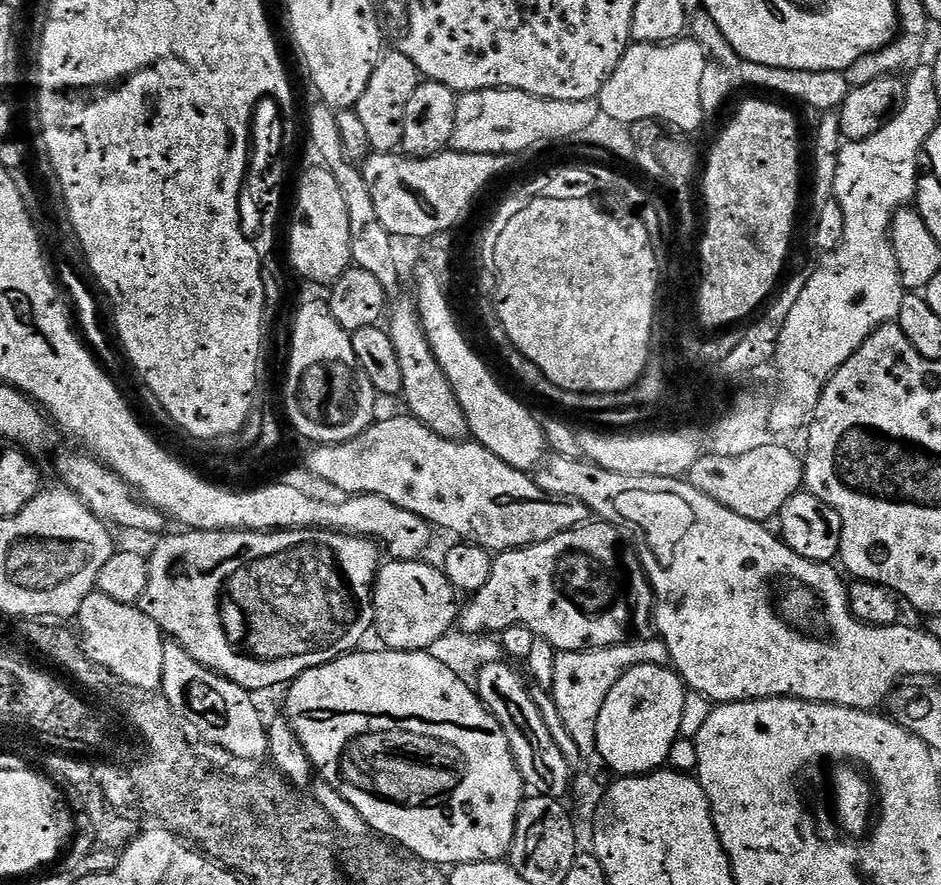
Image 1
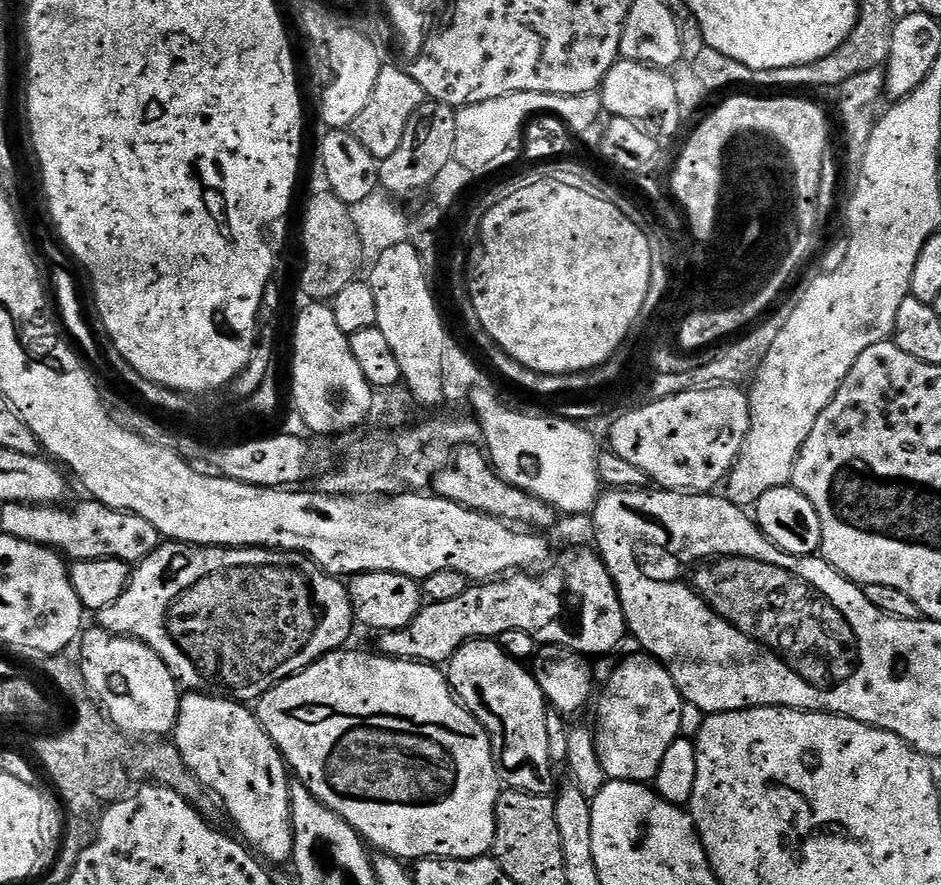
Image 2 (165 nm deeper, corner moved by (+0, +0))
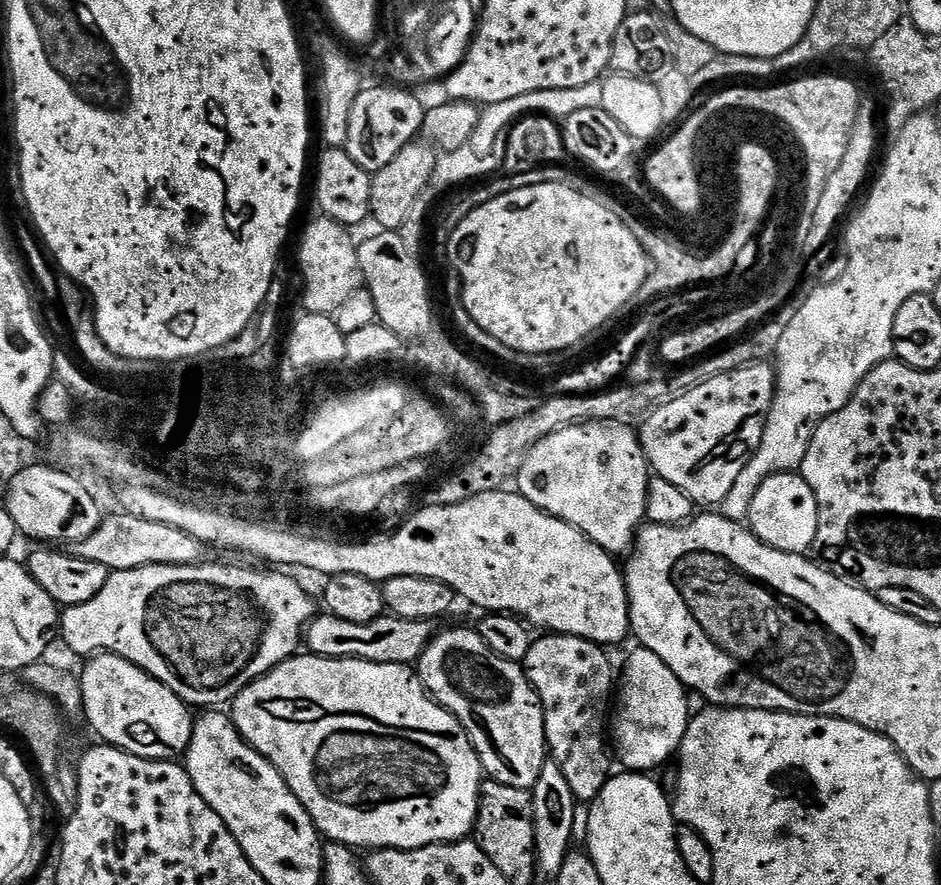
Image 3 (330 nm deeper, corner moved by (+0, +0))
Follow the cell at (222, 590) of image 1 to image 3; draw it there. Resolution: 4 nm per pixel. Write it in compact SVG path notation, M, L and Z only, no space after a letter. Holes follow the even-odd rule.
M197 562L194 564L148 564L145 568L135 568L134 570L122 570L112 572L108 577L106 586L90 598L90 602L85 604L73 604L63 609L59 635L64 635L64 640L68 643L68 648L72 652L77 652L83 658L91 658L101 652L112 652L116 656L126 658L132 664L136 664L146 674L150 674L158 682L162 682L169 688L175 696L183 700L189 706L201 704L201 709L208 710L213 706L224 706L236 699L238 693L247 684L253 684L273 668L285 660L291 660L297 655L299 646L306 636L306 629L317 615L318 609L312 601L312 596L295 580L292 576L287 576L284 570L268 570L263 572L260 568L243 568L240 564L208 564L209 562Z

